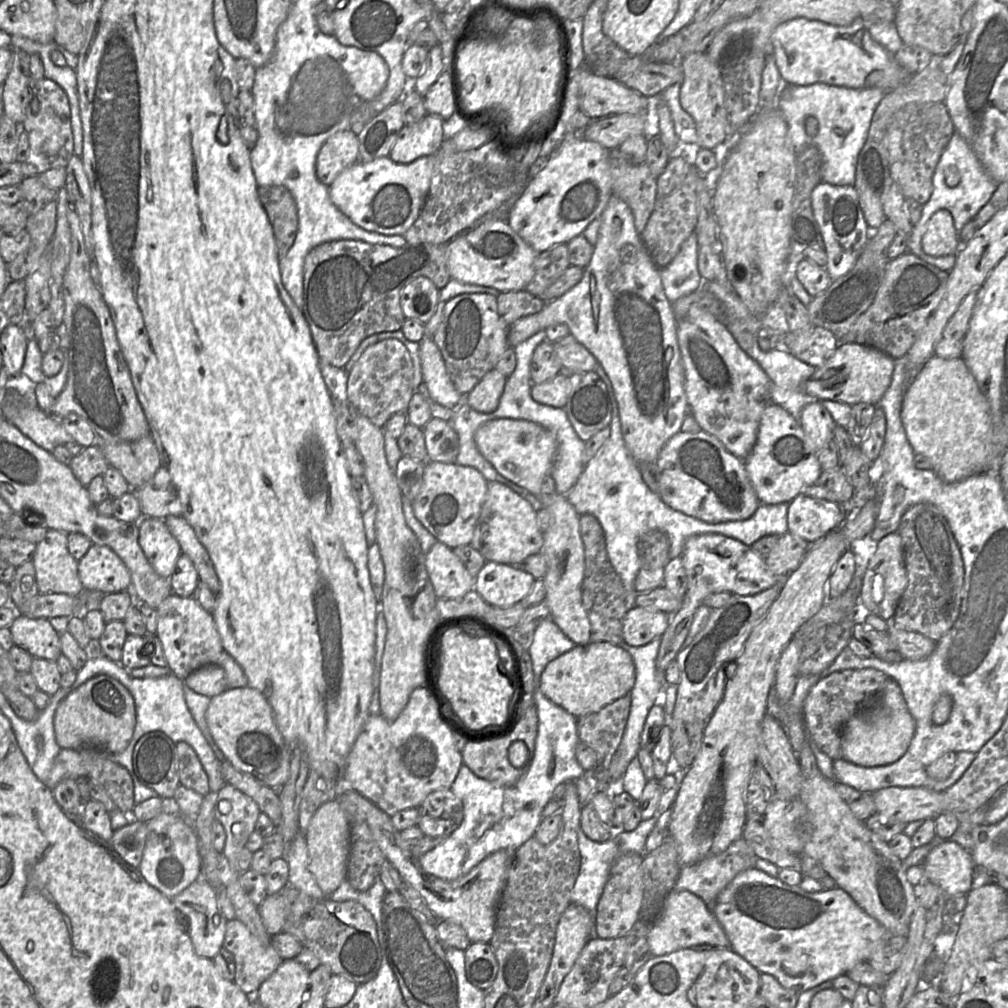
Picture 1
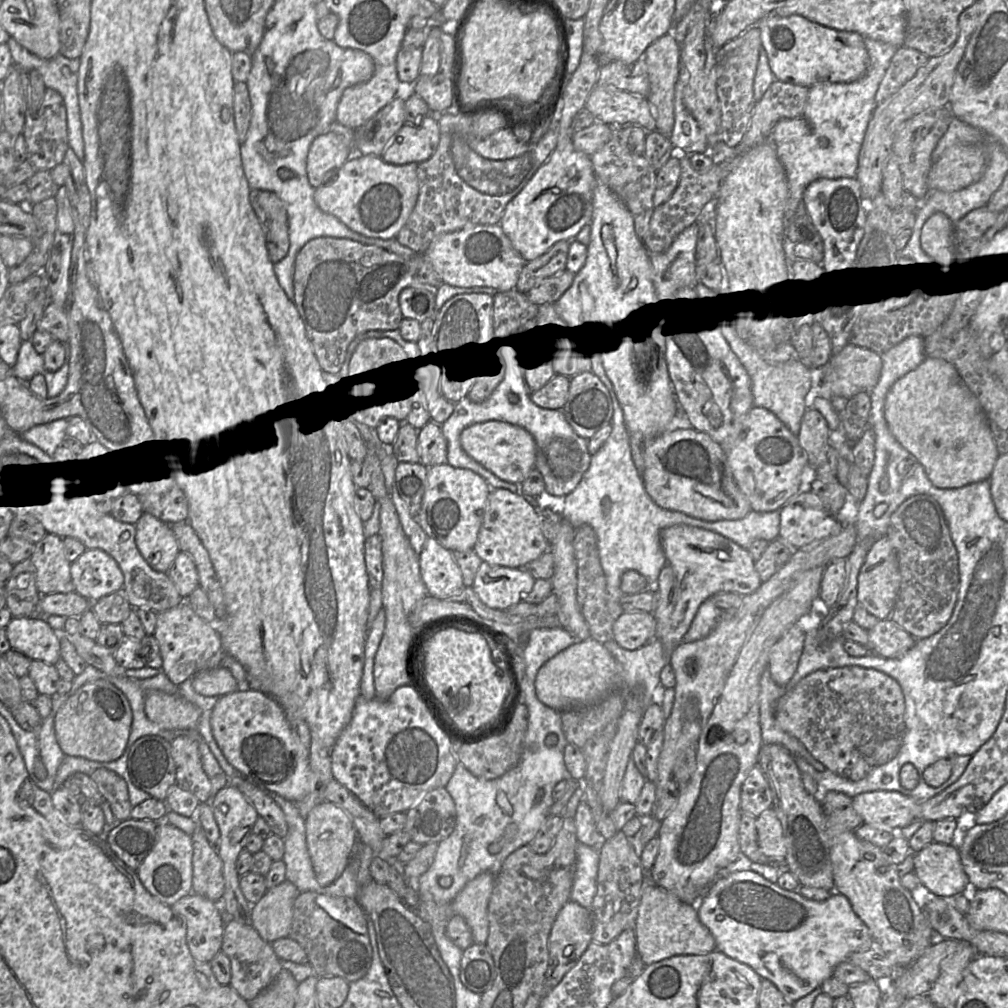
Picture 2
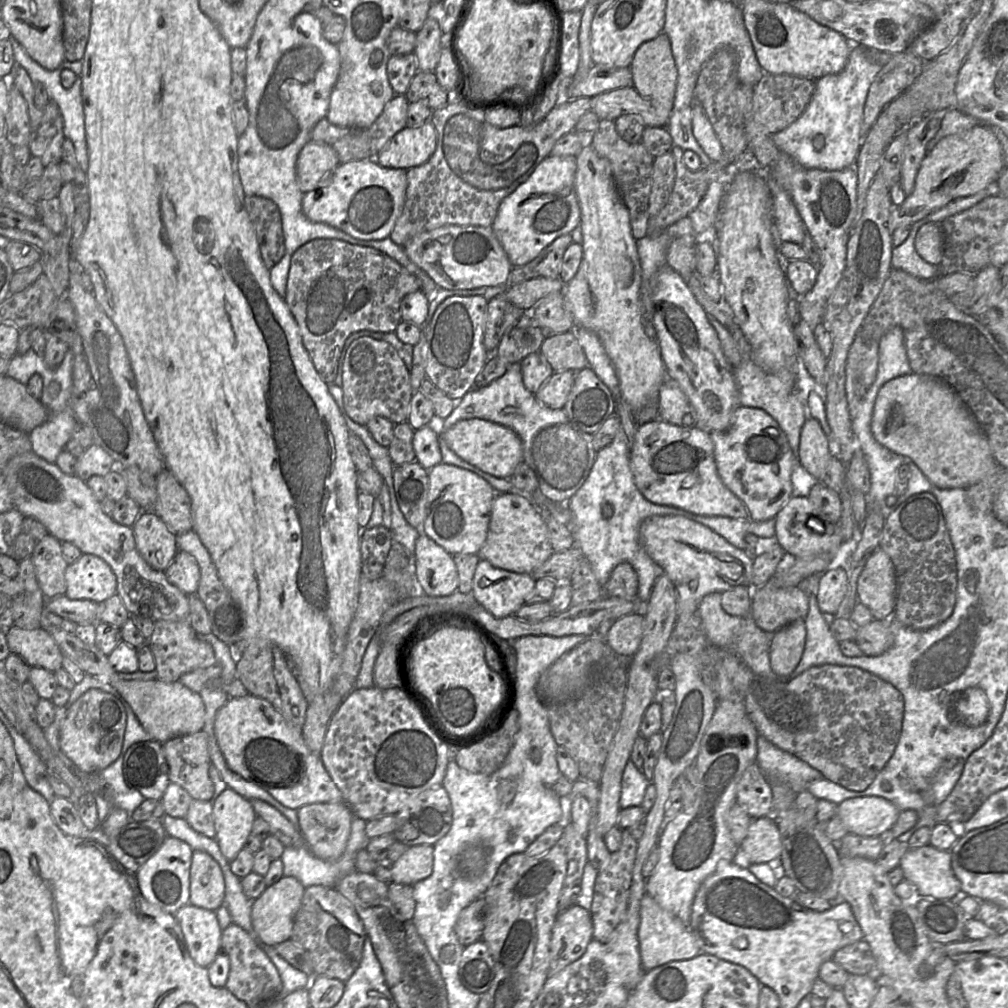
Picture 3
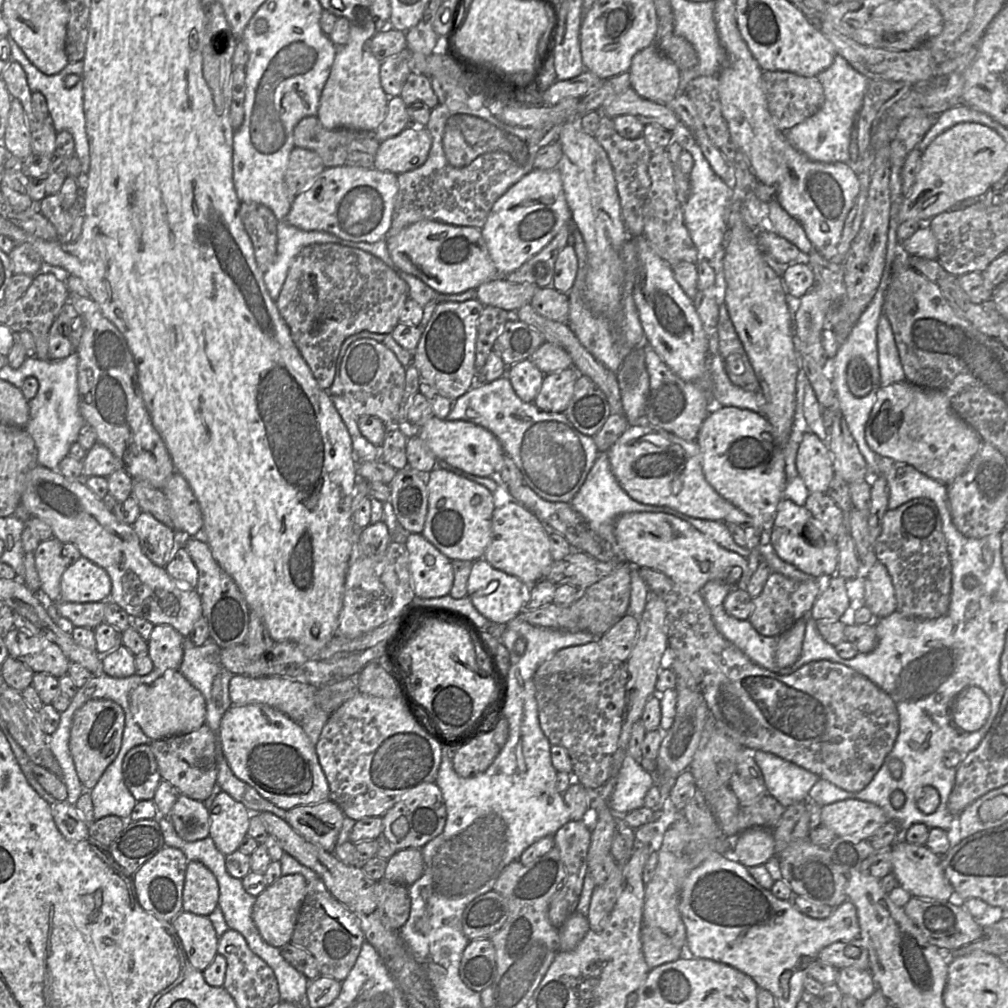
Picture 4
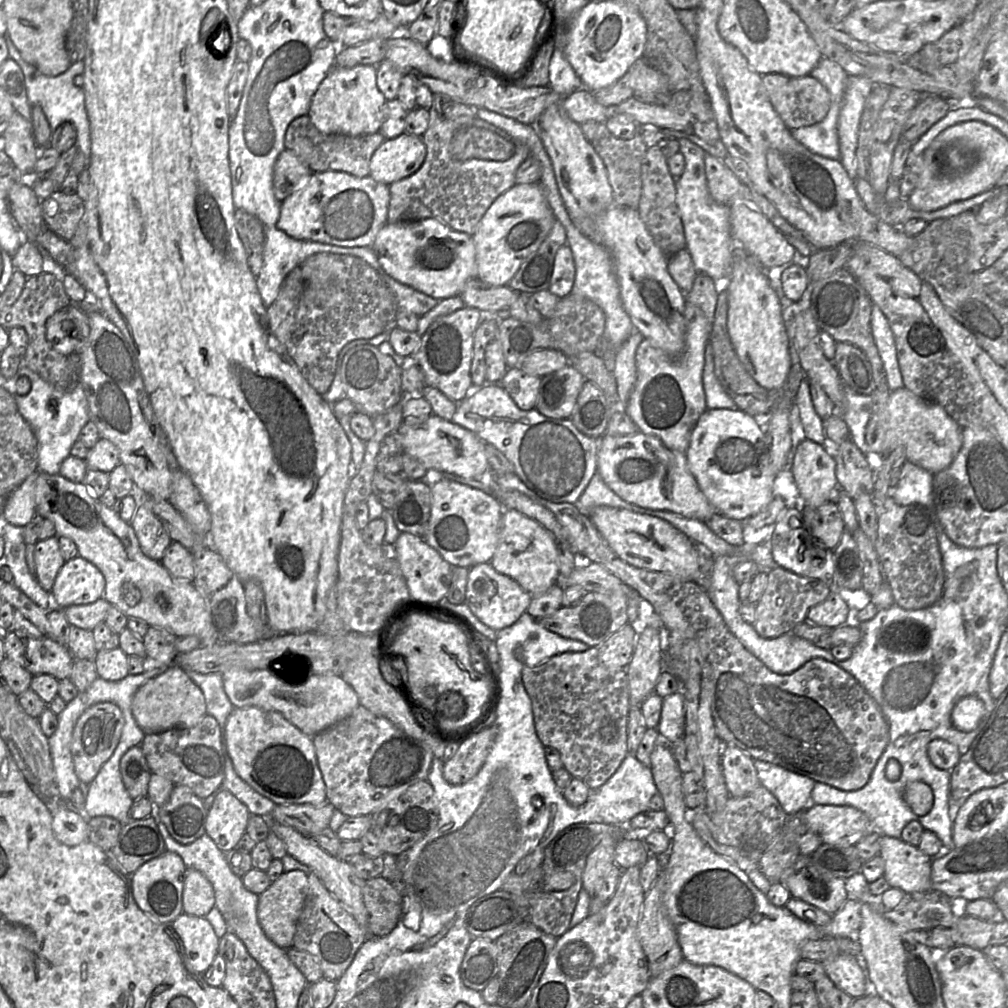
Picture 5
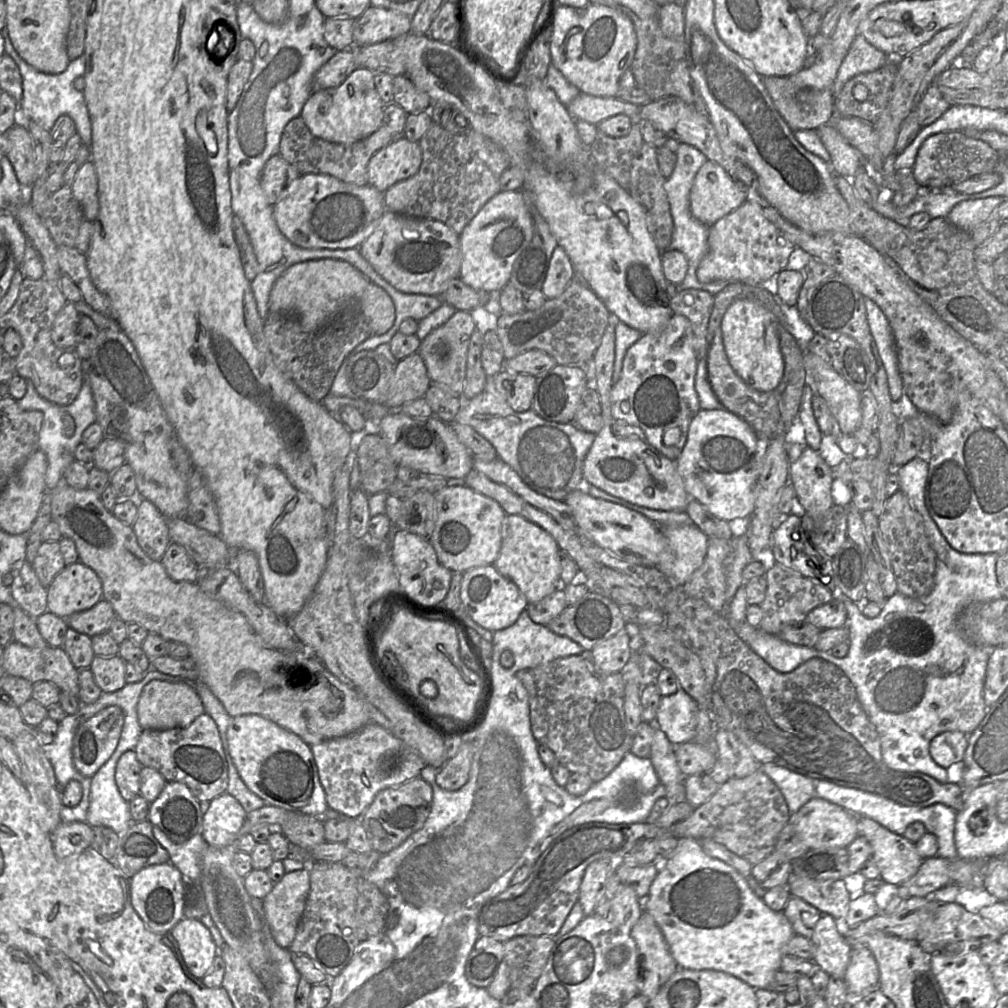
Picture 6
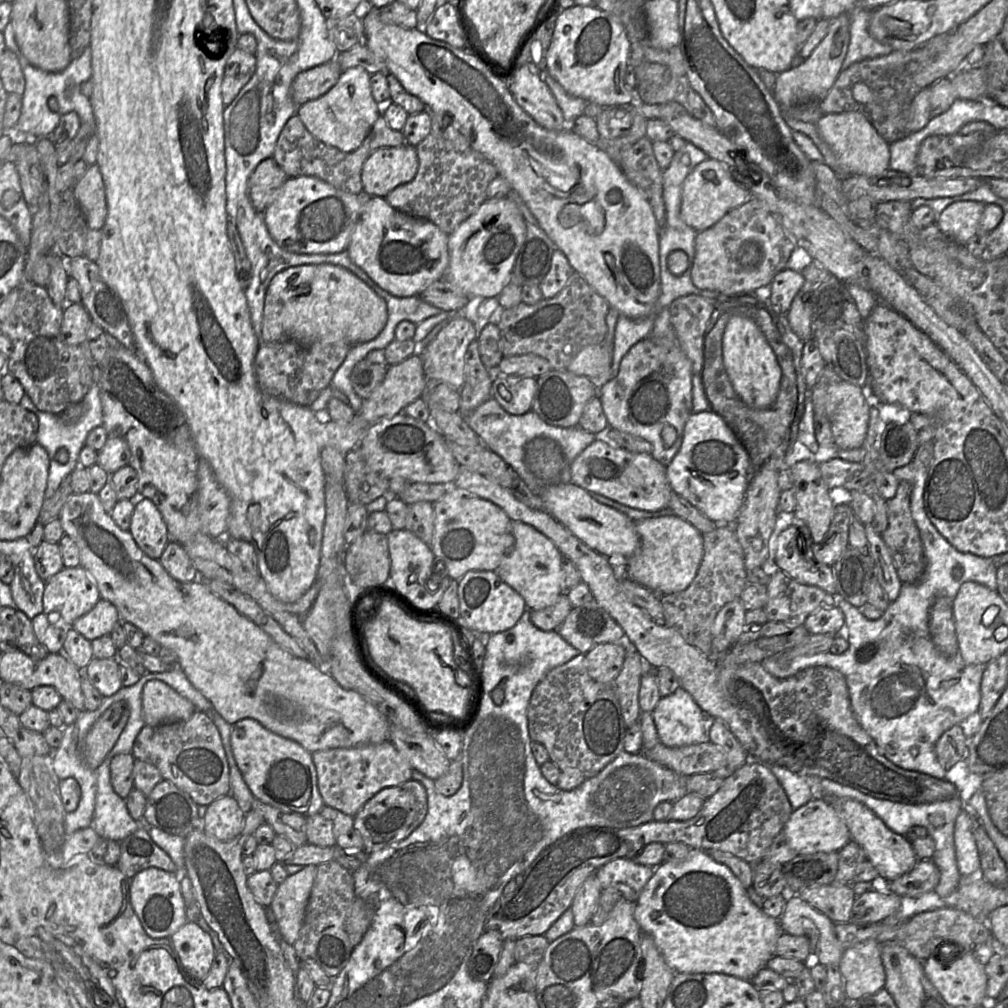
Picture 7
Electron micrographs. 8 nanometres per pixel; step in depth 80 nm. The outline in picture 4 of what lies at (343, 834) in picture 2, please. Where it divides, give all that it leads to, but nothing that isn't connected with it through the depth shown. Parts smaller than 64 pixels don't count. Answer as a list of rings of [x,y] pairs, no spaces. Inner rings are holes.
[[[331,800],[287,810],[285,821],[307,841],[333,852],[345,816]]]

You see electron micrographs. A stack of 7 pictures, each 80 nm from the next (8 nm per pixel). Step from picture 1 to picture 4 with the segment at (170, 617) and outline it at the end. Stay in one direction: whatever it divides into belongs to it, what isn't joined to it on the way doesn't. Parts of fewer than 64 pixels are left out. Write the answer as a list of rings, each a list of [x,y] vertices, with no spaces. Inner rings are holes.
[[[155,625],[147,641],[148,655],[161,674],[178,670],[183,658],[183,637],[169,625]]]

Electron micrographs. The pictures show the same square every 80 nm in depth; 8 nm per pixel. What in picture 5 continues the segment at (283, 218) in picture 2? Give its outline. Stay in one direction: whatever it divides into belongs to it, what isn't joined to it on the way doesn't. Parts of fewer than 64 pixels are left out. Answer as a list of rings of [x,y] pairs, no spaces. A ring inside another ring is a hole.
[[[242,209],[235,210],[234,222],[247,255],[249,268],[252,274],[257,277],[263,266],[264,226],[256,216]]]

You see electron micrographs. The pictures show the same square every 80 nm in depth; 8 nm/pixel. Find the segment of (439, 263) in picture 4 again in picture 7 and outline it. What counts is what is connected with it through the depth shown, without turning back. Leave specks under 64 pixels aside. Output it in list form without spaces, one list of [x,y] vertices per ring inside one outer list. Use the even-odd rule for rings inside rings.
[[[366,197],[346,252],[380,288],[393,296],[410,297],[444,278],[449,263],[448,237],[432,222],[396,210],[383,197]]]

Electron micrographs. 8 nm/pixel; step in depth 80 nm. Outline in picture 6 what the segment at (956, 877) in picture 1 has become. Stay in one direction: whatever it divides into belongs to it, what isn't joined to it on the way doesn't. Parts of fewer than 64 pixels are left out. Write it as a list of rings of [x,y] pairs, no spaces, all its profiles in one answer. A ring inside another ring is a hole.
[[[865,816],[857,817],[857,826],[859,835],[865,837],[872,846],[871,859],[876,863],[880,871],[880,879],[884,883],[901,885],[917,873],[924,859],[919,855],[913,842],[907,840],[903,835],[889,831],[878,822]]]

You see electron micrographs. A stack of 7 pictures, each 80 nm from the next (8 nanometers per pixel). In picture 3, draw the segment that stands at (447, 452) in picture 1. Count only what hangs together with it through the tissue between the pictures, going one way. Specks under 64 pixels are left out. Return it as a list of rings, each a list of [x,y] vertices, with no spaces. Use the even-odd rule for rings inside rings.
[[[428,424],[415,430],[412,445],[415,460],[425,469],[430,470],[442,462],[440,435],[436,424]]]

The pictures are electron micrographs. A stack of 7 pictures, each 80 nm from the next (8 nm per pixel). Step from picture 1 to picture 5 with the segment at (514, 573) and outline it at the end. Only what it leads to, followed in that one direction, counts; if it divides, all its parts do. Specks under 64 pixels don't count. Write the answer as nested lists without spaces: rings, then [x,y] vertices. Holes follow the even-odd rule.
[[[481,563],[470,568],[465,604],[471,612],[486,626],[495,631],[513,625],[527,611],[532,596],[515,580],[498,573],[490,563]]]

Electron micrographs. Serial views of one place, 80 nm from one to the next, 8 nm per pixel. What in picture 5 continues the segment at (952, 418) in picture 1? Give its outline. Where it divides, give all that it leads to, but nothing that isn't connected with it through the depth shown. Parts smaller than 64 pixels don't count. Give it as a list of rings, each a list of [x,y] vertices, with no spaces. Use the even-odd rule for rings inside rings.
[[[902,387],[890,391],[883,412],[871,415],[865,439],[869,452],[879,455],[887,455],[899,446],[904,447],[908,462],[934,475],[949,467],[959,453],[962,447],[961,430],[942,406],[926,401]]]

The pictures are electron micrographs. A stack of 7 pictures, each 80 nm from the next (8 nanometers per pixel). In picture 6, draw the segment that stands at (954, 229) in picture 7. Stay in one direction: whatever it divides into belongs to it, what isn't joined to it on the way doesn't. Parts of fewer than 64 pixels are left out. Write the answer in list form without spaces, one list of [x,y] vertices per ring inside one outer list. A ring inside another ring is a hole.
[[[1000,196],[959,202],[947,216],[956,227],[972,232],[981,222],[989,218],[991,212],[1005,199]]]

